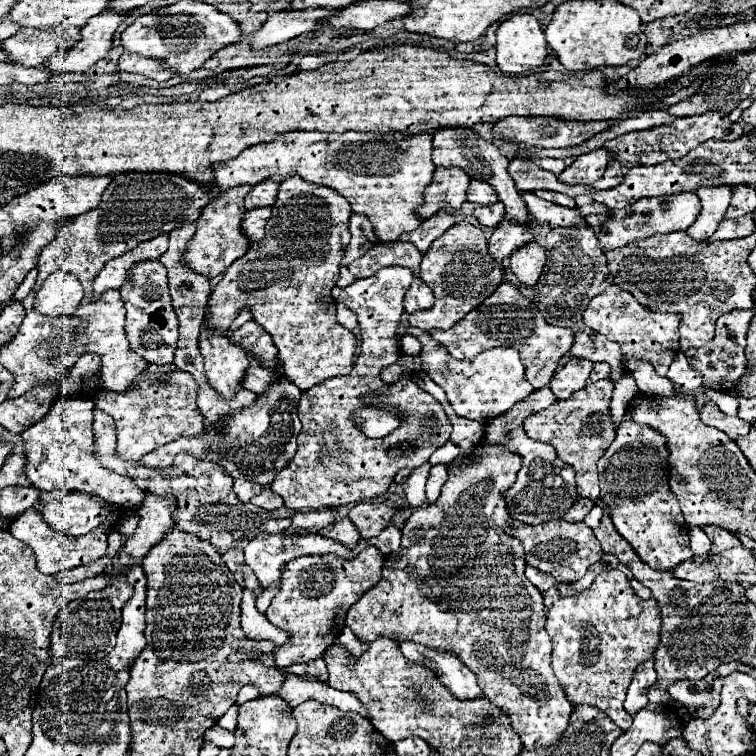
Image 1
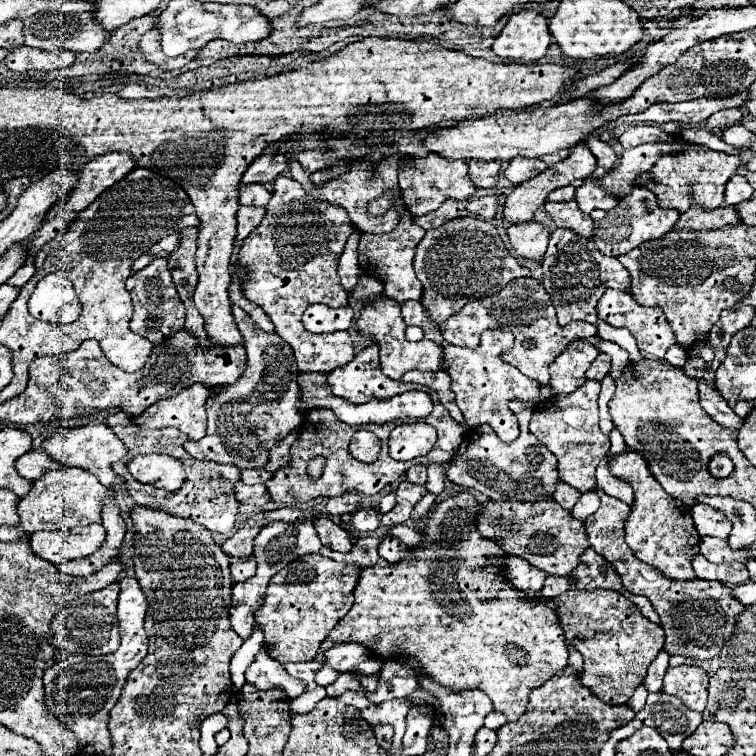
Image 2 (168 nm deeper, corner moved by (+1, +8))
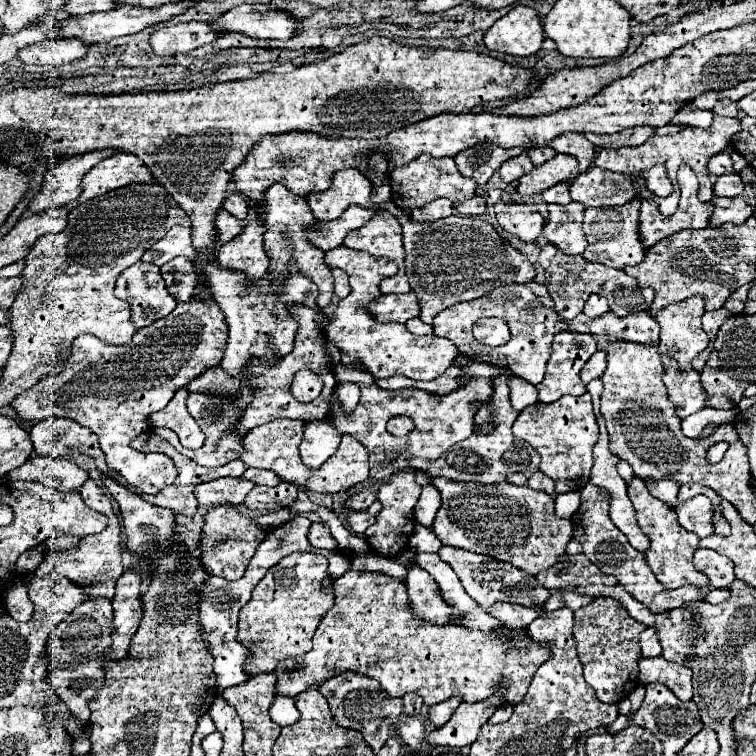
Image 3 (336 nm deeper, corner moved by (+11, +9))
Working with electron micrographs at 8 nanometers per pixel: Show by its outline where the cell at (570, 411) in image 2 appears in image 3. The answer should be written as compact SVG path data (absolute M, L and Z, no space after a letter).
M588 392L582 396L562 396L556 402L536 402L524 408L514 422L514 436L526 440L542 456L540 470L556 482L556 492L584 488L592 468L592 446L598 440L598 424Z

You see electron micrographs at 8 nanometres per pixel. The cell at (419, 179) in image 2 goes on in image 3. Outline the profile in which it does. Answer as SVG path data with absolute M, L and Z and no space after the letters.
M418 156L406 166L398 166L390 172L390 186L392 186L392 202L400 210L414 210L420 208L436 198L448 198L452 202L464 202L474 196L476 182L472 178L464 178L456 164L454 158L432 158L432 156Z

